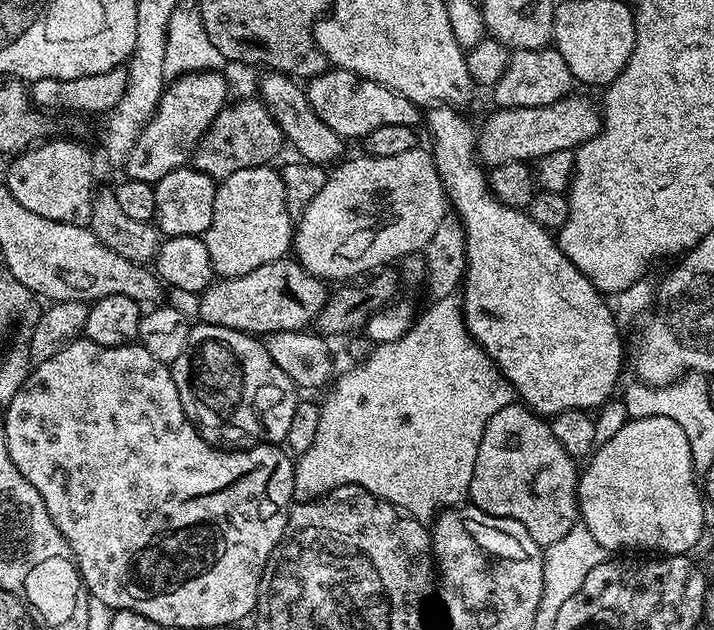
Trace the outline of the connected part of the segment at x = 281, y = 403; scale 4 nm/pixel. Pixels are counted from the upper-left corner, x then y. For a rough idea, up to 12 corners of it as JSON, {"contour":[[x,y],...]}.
{"contour":[[193,323],[185,414],[239,450],[287,441],[298,389],[255,335]]}

